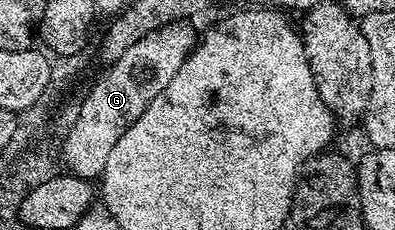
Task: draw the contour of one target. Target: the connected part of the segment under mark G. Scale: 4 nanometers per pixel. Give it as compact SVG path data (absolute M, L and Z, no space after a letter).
M181 21L146 33L146 37L134 41L134 45L130 45L130 49L118 57L120 63L116 65L116 70L94 85L95 91L68 139L67 157L76 171L91 175L106 166L112 144L118 142L118 137L122 137L122 133L126 133L126 129L130 129L138 117L142 117L141 107L144 107L144 103L160 95L166 85L170 85L174 73L182 67L188 52L196 46L198 31L196 35L192 25L191 22Z

